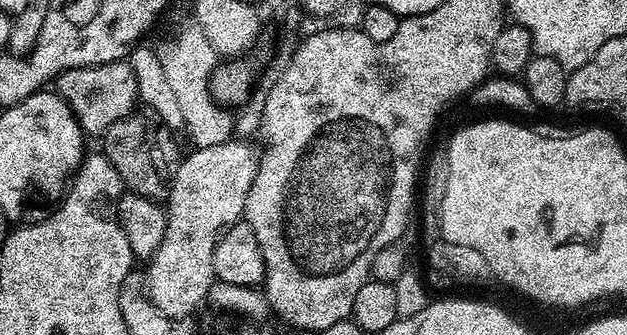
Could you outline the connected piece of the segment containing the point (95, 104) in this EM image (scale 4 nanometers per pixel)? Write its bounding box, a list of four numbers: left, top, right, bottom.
[57,60,140,135]

